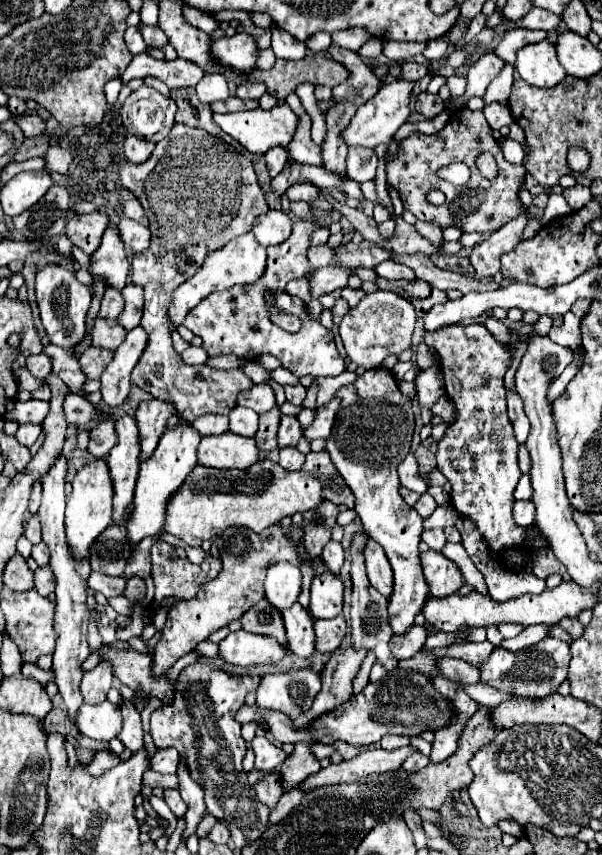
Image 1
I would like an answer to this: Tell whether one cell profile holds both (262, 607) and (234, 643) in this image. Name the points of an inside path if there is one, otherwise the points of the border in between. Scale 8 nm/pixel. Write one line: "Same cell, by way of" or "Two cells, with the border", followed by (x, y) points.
Two cells, with the border (241, 628), (248, 633), (269, 635), (276, 639), (282, 647), (288, 647)

